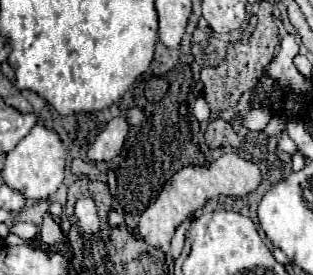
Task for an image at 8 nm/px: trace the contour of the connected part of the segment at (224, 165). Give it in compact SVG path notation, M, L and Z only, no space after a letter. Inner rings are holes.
M223 153L219 159L215 159L209 167L207 165L187 165L183 167L179 173L175 173L175 177L171 177L171 181L167 181L167 185L163 187L163 191L159 193L159 197L155 199L153 205L149 205L143 213L141 213L141 221L139 221L139 233L141 237L165 251L165 255L169 257L169 241L173 231L177 229L177 225L187 219L189 215L193 215L197 209L201 209L211 197L217 195L229 195L229 197L243 197L251 191L257 189L257 185L261 183L261 171L255 163L243 159L239 153Z

